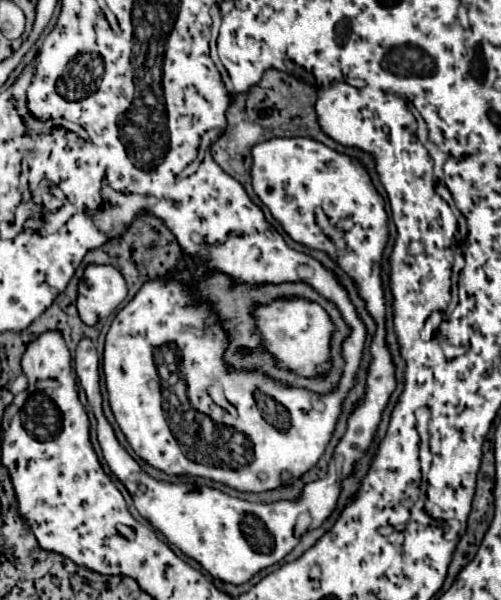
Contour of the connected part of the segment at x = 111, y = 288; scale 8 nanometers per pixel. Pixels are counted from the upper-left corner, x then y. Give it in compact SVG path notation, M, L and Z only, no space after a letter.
M89 264L77 288L77 310L85 324L111 316L127 296L121 272L109 264Z

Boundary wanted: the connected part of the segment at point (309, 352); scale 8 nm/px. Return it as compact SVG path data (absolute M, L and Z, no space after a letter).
M277 298L269 304L253 306L251 316L255 318L257 330L263 340L261 348L273 356L279 368L285 368L303 378L317 378L329 374L333 366L329 350L335 324L317 302L305 298Z

